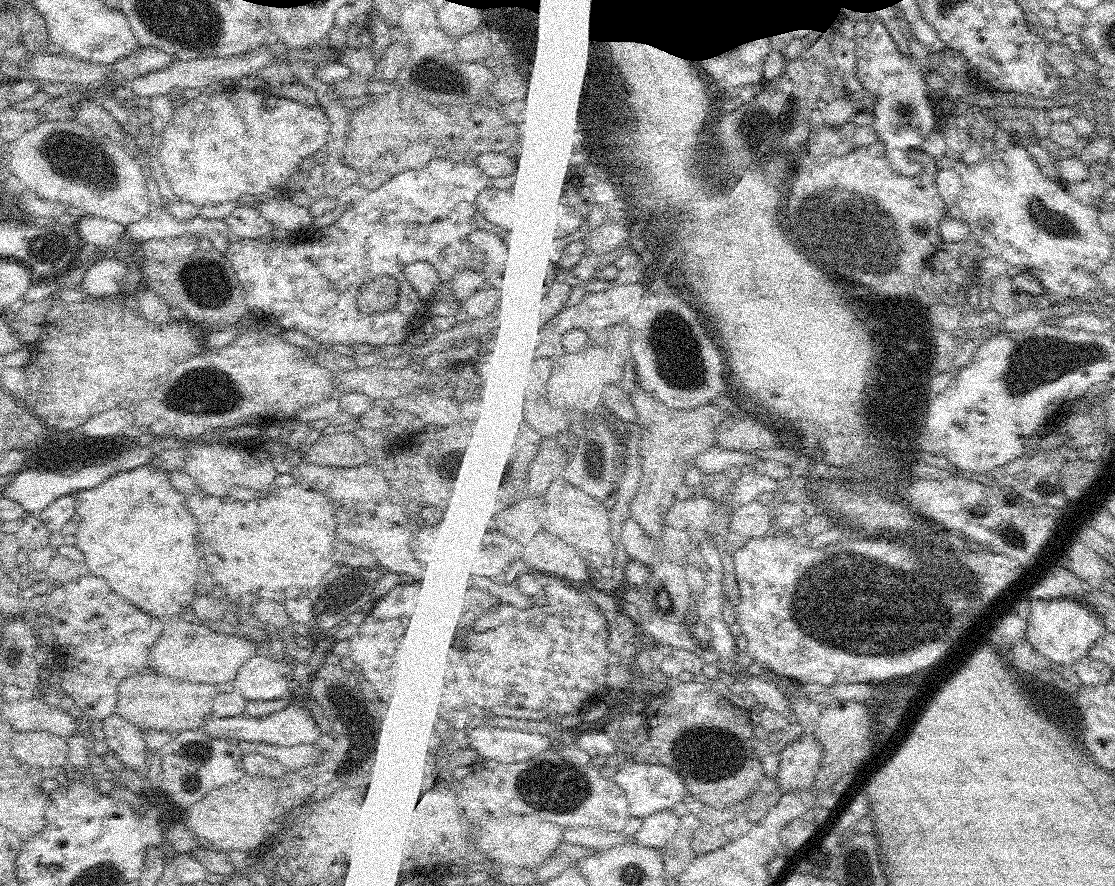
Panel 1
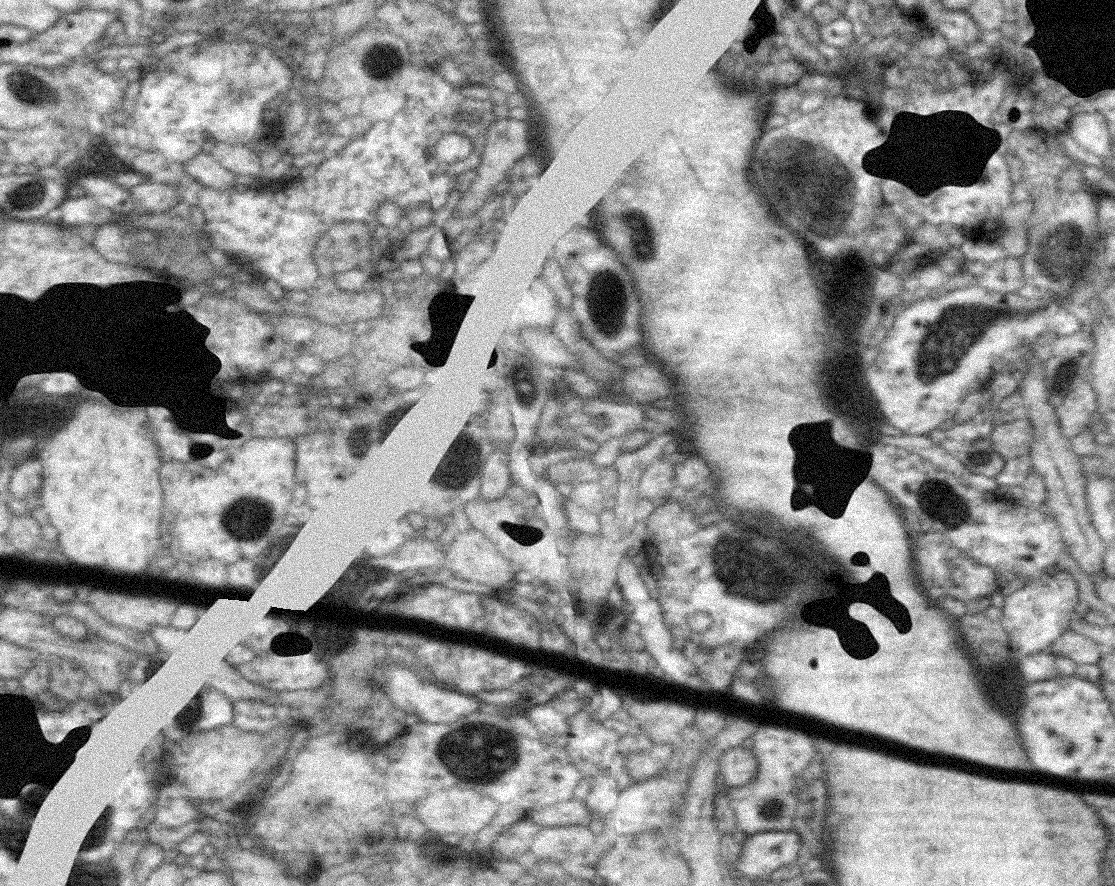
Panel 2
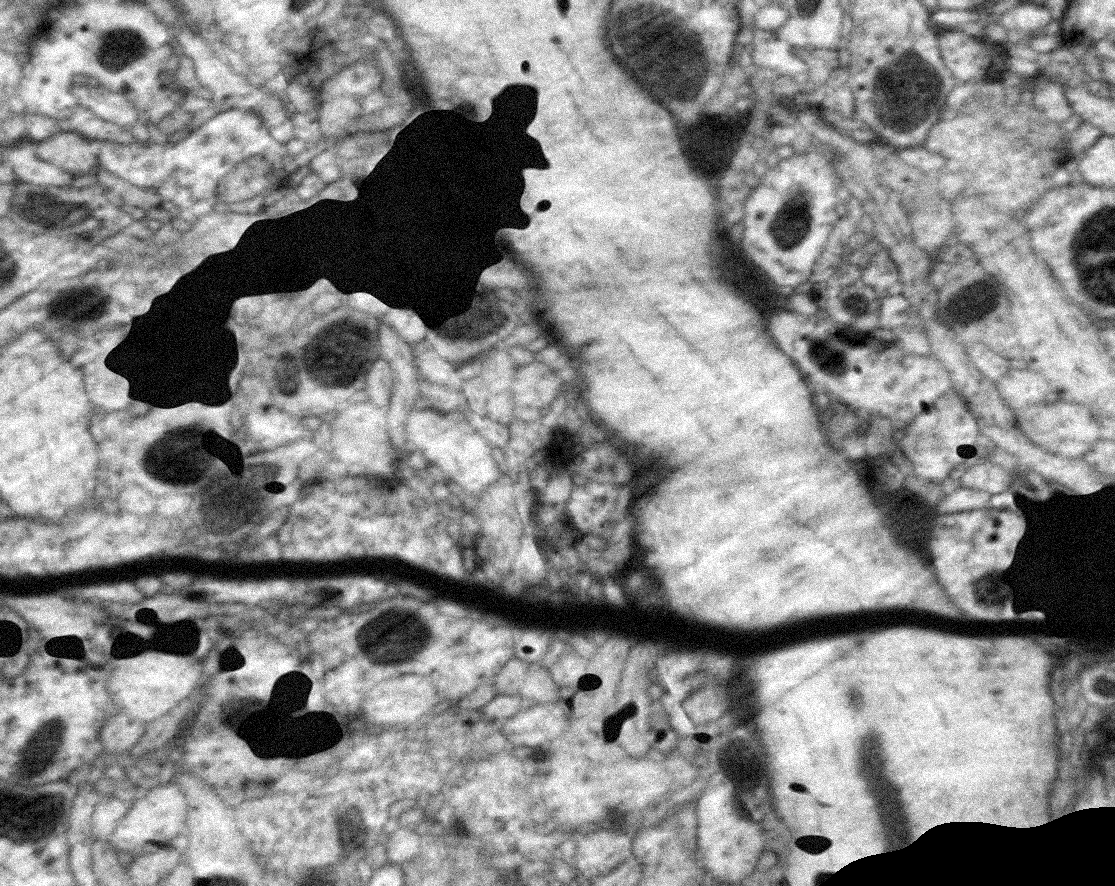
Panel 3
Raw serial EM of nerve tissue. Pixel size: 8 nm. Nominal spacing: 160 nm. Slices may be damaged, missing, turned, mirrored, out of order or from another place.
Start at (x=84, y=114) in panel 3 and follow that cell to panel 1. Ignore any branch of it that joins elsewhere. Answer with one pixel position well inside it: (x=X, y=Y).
(x=244, y=222)

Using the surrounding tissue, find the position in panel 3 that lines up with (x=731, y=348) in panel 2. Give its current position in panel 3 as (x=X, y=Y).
(x=602, y=231)

